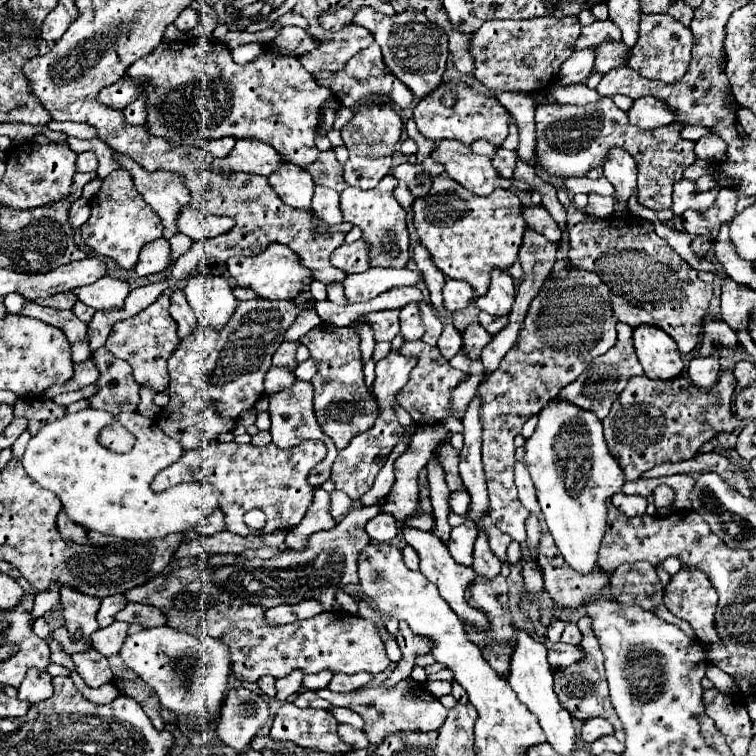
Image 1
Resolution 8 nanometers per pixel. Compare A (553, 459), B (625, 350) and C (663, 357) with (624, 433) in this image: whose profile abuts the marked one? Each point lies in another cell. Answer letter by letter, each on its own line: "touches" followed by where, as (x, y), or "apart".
A: touches (610, 453)
B: touches (619, 394)
C: touches (659, 379)

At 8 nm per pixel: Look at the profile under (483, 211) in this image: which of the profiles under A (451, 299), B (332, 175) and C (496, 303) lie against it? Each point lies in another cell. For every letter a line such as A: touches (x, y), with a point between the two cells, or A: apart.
A: touches (464, 281)
B: apart
C: touches (490, 279)

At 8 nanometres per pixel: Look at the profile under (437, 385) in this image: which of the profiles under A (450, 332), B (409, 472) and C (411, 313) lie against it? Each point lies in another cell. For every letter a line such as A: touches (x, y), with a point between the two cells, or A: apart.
A: touches (441, 352)
B: touches (428, 424)
C: touches (413, 340)

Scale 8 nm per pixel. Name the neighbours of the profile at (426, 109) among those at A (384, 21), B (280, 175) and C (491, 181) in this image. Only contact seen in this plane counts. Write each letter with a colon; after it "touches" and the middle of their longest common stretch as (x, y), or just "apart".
A: touches (430, 93)
B: apart
C: touches (452, 139)

